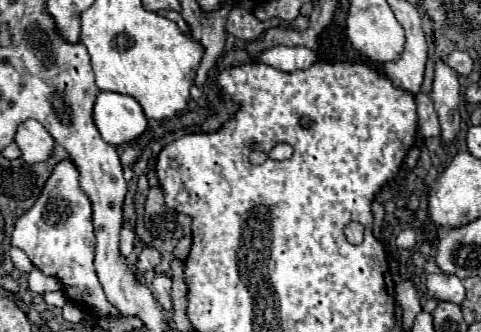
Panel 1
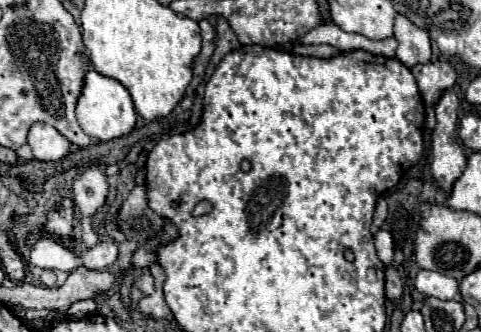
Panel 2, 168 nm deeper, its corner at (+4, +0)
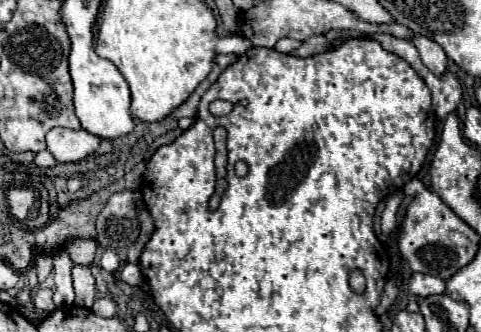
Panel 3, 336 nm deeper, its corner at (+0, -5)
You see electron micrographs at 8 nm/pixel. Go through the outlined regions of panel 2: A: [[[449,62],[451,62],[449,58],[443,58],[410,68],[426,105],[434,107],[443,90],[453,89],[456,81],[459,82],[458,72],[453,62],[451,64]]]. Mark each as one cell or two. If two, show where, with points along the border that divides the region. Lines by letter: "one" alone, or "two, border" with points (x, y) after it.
A: one

